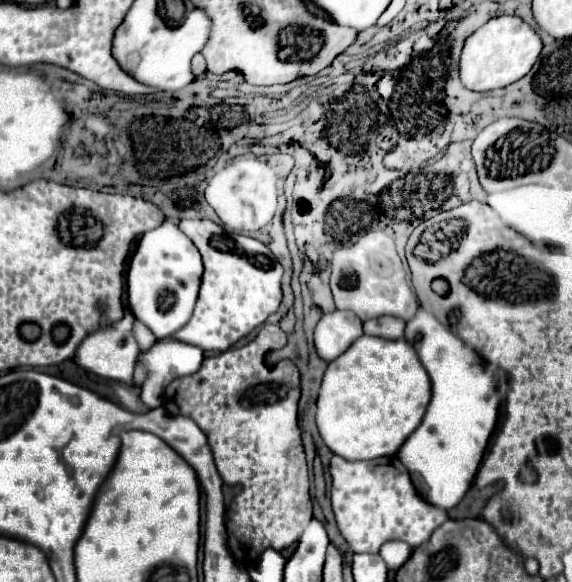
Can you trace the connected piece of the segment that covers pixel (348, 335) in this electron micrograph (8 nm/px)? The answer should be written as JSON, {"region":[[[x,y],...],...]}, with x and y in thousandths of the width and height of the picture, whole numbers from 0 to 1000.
{"region":[[[584,533],[559,546],[549,567],[549,595],[556,612],[577,622],[633,574],[633,553],[619,536]]]}

